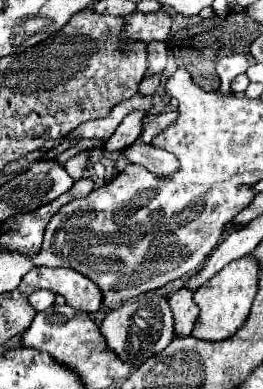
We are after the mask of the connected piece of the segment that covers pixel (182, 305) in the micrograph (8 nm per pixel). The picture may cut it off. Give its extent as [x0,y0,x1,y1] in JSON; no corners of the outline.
[170,290,196,336]

